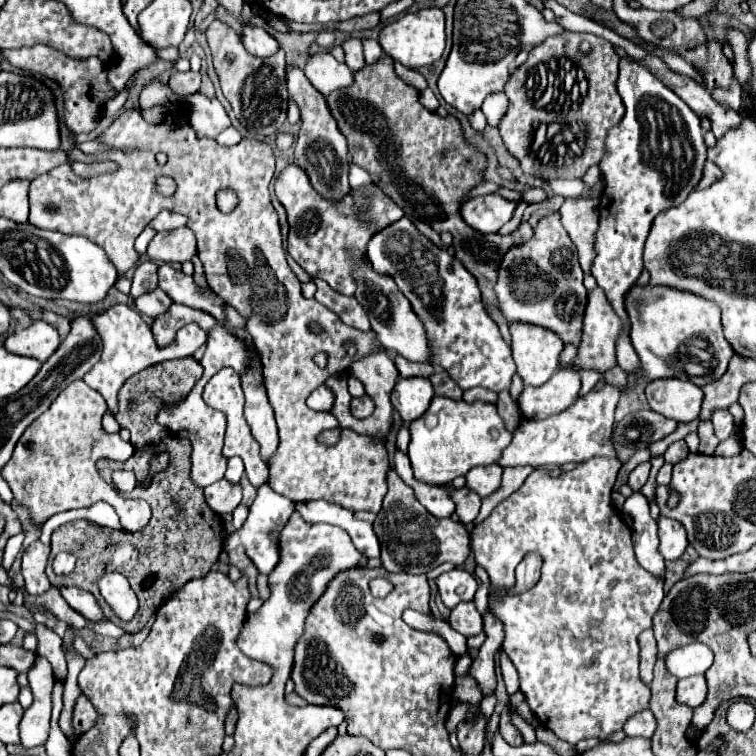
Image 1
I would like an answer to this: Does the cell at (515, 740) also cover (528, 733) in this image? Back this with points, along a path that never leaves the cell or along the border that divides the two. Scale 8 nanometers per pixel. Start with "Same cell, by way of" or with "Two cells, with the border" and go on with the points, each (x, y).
Two cells, with the border (511, 708), (511, 721), (519, 729), (524, 739), (524, 743)

